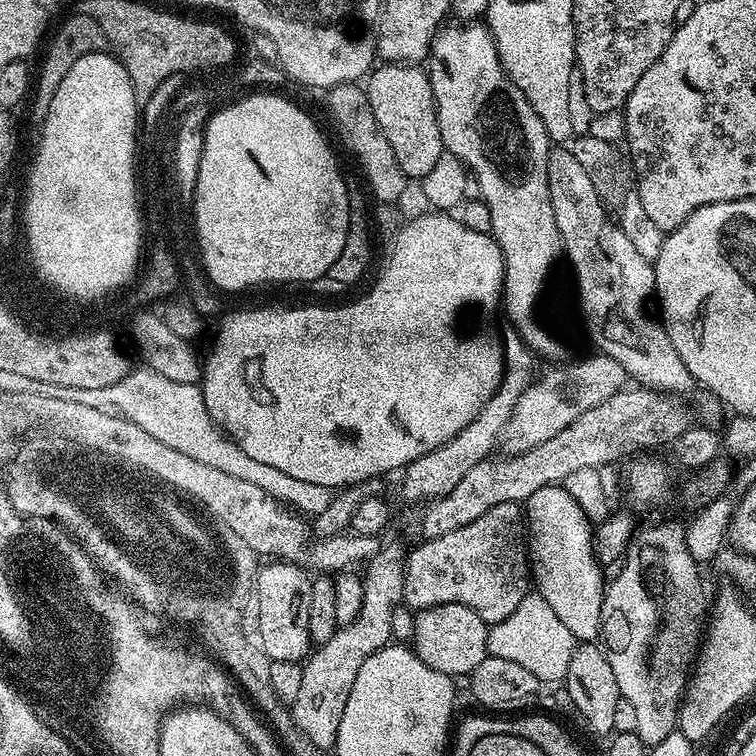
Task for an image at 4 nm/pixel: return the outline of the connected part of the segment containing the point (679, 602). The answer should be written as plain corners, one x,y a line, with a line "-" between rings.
672,520
665,524
652,524
641,532
639,529
628,544
622,563
615,569
616,577
607,581
600,611
602,647
608,654
610,670
614,670
614,682
618,682
621,697
634,706
638,717
635,732
645,746
656,745
677,731
680,699
688,686
688,677
700,651
706,617
710,612
710,604
704,601
704,586
700,582
701,569
687,550
684,529
683,523
675,524

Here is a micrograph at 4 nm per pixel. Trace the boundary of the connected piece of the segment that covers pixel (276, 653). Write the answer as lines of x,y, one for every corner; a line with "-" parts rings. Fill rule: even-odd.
268,562
259,569
256,587
259,597
259,629
266,654
278,662
303,661
309,655
312,644
308,629
312,589
309,573
298,564

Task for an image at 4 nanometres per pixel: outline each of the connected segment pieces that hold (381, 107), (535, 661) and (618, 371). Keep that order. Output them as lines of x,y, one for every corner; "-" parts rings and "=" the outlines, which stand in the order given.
384,62
373,67
366,80
366,91
370,110
405,176
421,178
430,173
434,162
445,151
427,71
414,64
=
529,594
518,602
518,610
510,614
502,622
491,625
488,629
488,655
506,658
509,662
518,662
525,670
530,670
534,678
538,678
545,685
563,681
570,666
570,658
574,654
577,640
562,618
550,610
550,602
538,594
=
591,354
585,360
572,364
569,368
552,366
544,377
533,379
531,386
518,398
514,406
514,414
510,414
510,422
506,422
502,437
503,451
516,456
526,450
534,450
534,446
542,446
554,438
561,430
566,430
574,418
586,414
586,410
594,410
594,406
606,402
614,394
629,387
630,377
614,358
603,354

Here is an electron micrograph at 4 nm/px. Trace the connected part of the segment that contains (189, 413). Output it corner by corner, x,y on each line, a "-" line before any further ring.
132,370
129,371
126,378
122,378
122,382
114,382
114,386
102,386
102,390
90,390
89,392
64,392
64,396
72,396
72,402
82,402
82,406
111,409
113,413
134,422
134,426
142,426
142,430
146,430
146,434
150,434
151,437
158,438
158,442
164,442
166,446
194,458
198,462
206,462
206,466
214,466
214,470
222,470
222,474
230,474
233,478
242,478
254,486
259,486
260,489
266,490
266,494
279,500
282,505
305,517
315,518
322,514
334,495
333,489
326,486
314,486
314,482
302,482
298,478
290,478
290,474
282,474
282,470
274,470
274,466
266,466
266,462
254,462
254,458
250,458
234,443
231,436
221,430
219,424
212,421
206,410
204,393
197,385
170,382
170,378
162,378
162,374
157,372

